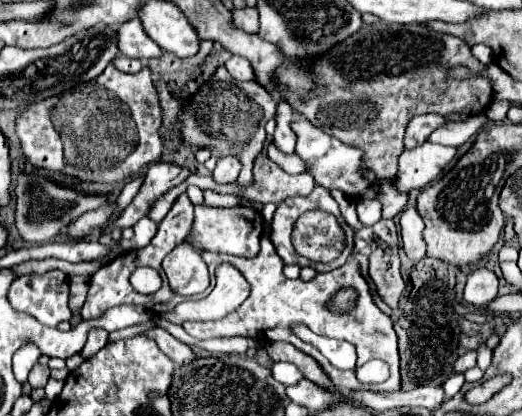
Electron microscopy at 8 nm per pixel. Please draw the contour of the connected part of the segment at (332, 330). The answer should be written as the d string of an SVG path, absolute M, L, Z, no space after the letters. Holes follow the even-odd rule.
M263 235L261 249L251 259L213 253L213 251L205 251L201 257L209 265L209 271L215 271L215 267L221 265L221 263L231 263L233 267L237 267L241 271L241 275L249 281L251 295L245 299L245 303L239 309L235 309L233 313L229 313L227 317L223 317L219 321L205 321L205 323L187 321L187 333L191 333L193 337L209 339L209 337L223 337L223 335L225 337L243 335L243 337L253 337L253 339L259 337L261 341L287 341L287 343L293 343L299 351L311 355L327 371L327 375L331 377L333 385L341 387L343 391L367 391L367 389L373 389L375 393L385 393L385 391L399 391L401 389L399 351L397 351L397 335L393 331L393 323L373 303L371 293L369 293L369 285L363 279L357 261L349 261L343 267L333 269L329 273L319 273L310 281L301 281L301 279L291 281L291 279L285 279L285 275L281 271L283 261L279 261L279 255L275 253L275 247L271 245L267 235ZM339 285L355 285L355 289L359 293L359 305L355 305L355 309L351 313L327 313L327 309L323 309L323 301L327 301L327 293L335 293L335 289L339 289ZM293 321L305 323L317 335L325 335L325 337L333 337L333 339L345 339L345 341L353 343L355 349L357 349L357 367L365 365L371 359L383 359L389 365L389 371L391 371L389 379L385 383L375 385L375 387L361 385L357 381L357 377L355 377L355 371L351 371L351 369L345 371L345 369L333 367L313 345L303 343L301 339L297 339L289 331L289 323L293 323Z

